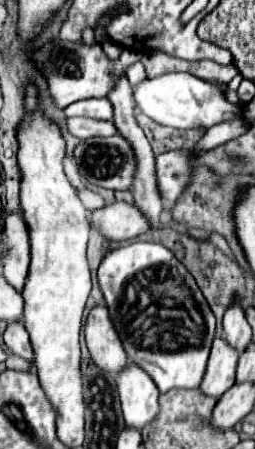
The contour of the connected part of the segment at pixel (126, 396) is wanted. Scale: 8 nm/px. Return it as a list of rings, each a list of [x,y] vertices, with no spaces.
[[[129,362],[117,376],[117,390],[121,398],[121,410],[125,416],[125,424],[131,428],[143,428],[157,416],[157,398],[159,390],[151,376],[139,368],[137,364]]]

